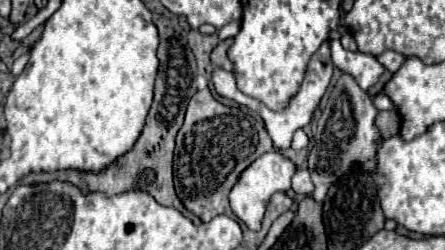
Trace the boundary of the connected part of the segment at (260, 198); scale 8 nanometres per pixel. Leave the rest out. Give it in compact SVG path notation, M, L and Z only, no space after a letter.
M265 152L259 156L249 168L245 168L235 186L229 192L229 204L233 214L249 228L249 230L261 230L261 222L267 210L267 202L275 192L287 192L291 188L291 176L295 174L295 164L285 158L281 152Z

